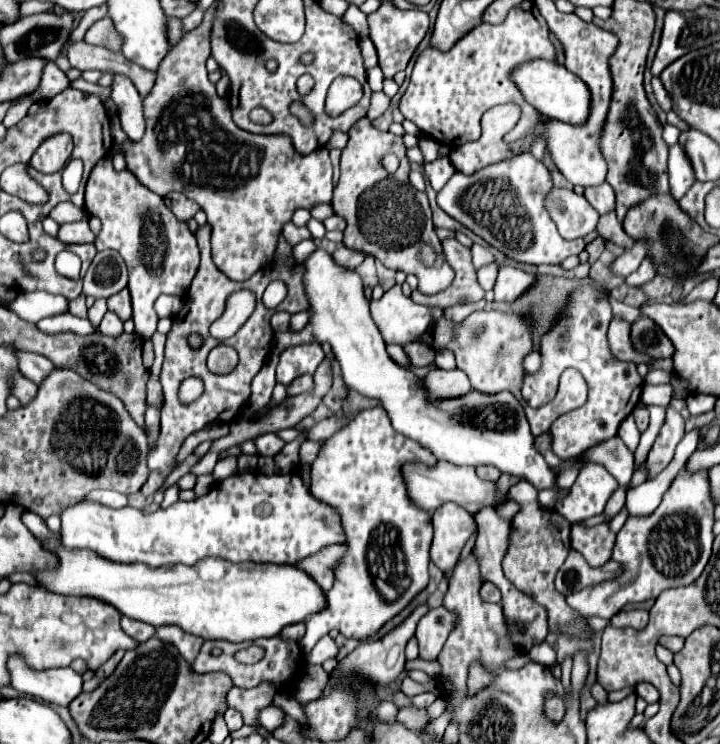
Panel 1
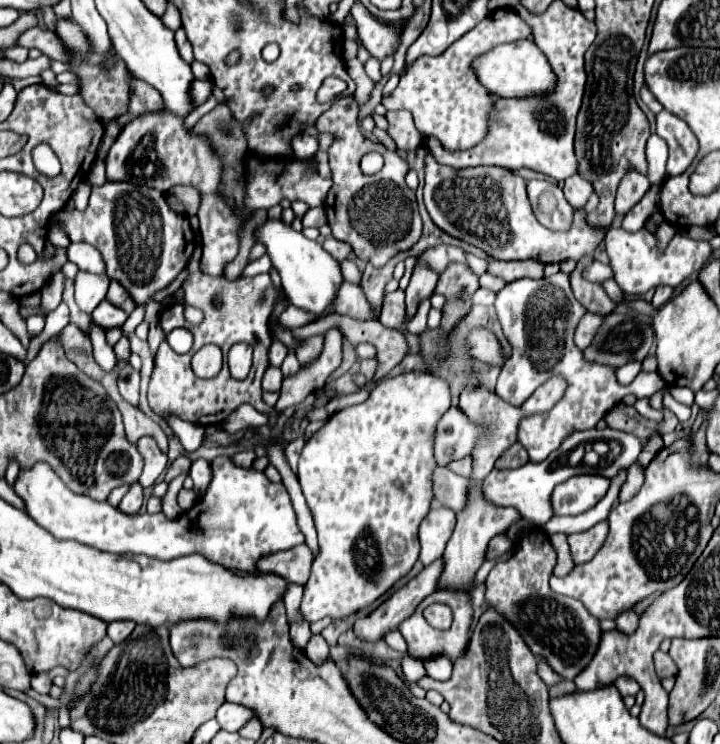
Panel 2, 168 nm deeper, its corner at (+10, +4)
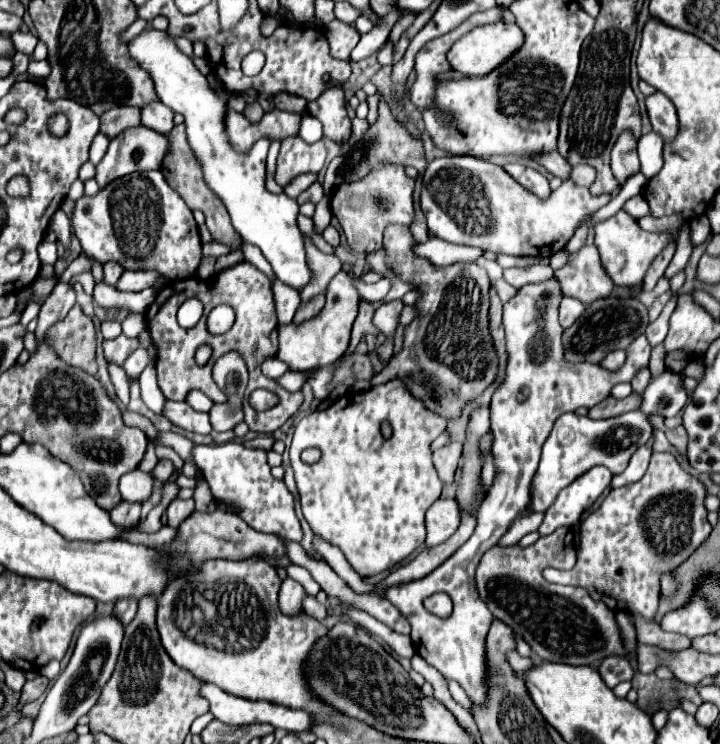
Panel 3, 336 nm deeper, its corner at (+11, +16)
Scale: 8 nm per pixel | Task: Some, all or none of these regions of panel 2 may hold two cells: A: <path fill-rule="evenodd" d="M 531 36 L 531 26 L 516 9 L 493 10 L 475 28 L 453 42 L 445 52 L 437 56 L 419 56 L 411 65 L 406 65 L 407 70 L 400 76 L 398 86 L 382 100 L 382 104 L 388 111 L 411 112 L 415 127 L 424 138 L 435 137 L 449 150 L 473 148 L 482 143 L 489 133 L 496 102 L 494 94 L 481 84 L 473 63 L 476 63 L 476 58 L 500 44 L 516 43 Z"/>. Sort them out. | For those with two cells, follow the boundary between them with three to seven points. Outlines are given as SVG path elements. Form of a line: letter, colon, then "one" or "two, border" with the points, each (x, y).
A: one

